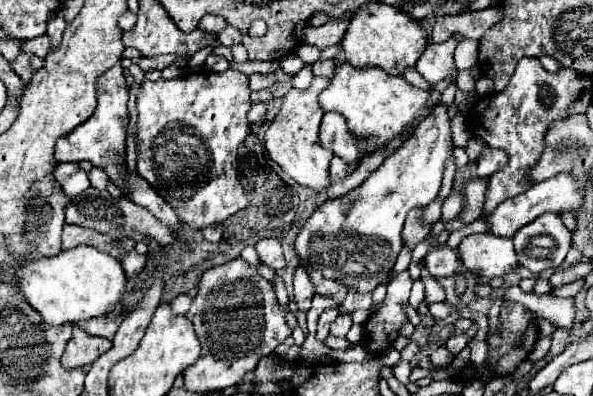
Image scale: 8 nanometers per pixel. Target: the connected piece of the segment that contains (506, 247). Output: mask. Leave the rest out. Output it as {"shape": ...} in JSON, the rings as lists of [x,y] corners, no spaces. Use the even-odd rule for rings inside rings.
{"shape":[[[470,235],[460,243],[464,265],[480,271],[484,277],[500,277],[520,269],[512,239],[496,235]]]}

